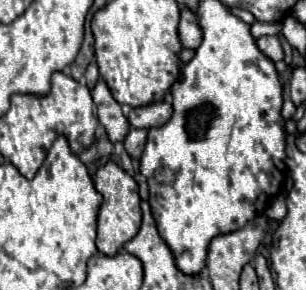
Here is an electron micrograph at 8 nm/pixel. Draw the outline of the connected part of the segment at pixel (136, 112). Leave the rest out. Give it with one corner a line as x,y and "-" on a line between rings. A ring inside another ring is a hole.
160,102
160,104
148,104
144,108
132,108
132,112
128,114
128,122
132,128
160,128
164,126
172,116
172,106
168,102

